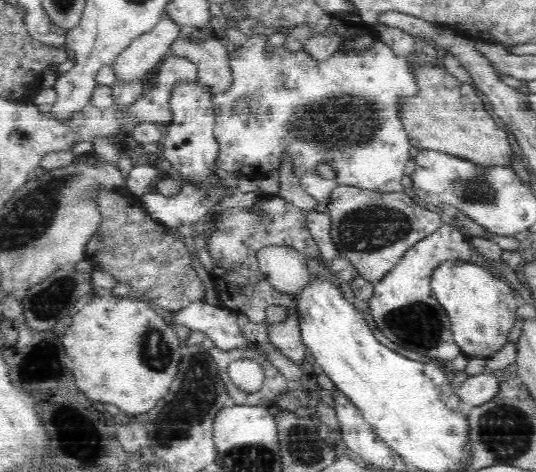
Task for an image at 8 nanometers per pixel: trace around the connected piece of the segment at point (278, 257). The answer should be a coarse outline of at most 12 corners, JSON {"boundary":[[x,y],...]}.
{"boundary":[[288,245],[264,247],[257,260],[281,293],[312,279],[303,254]]}

